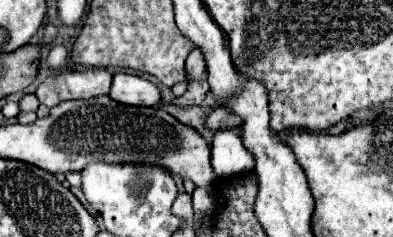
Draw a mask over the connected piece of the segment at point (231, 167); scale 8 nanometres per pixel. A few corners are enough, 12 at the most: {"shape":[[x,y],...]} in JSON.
{"shape":[[236,131],[212,139],[212,167],[220,177],[250,173],[252,155]]}

